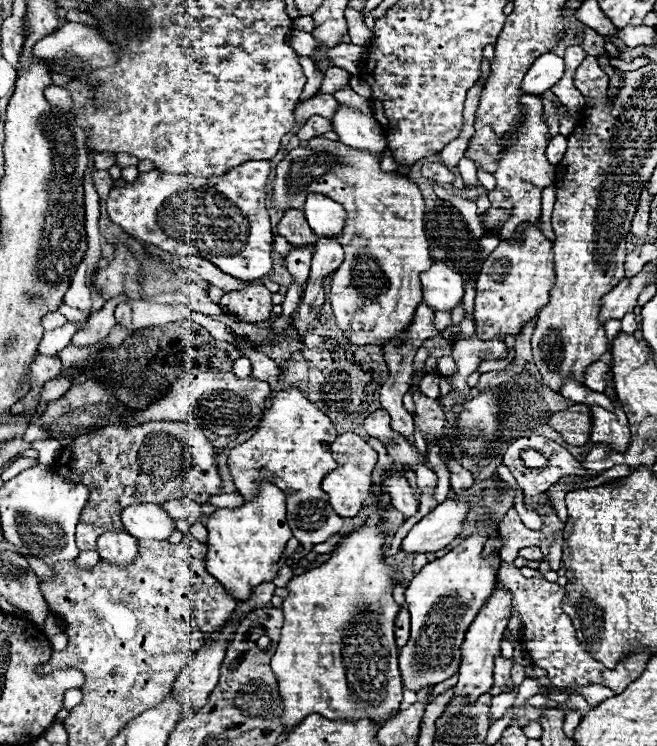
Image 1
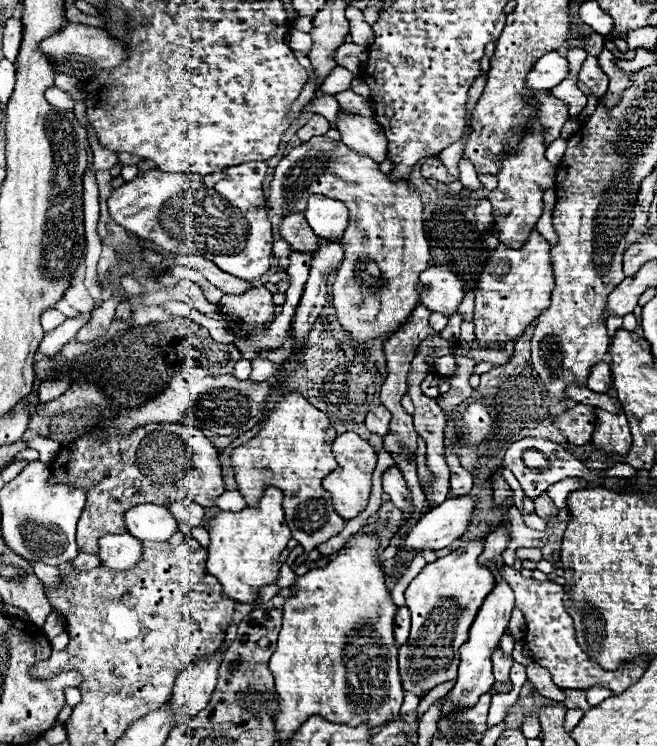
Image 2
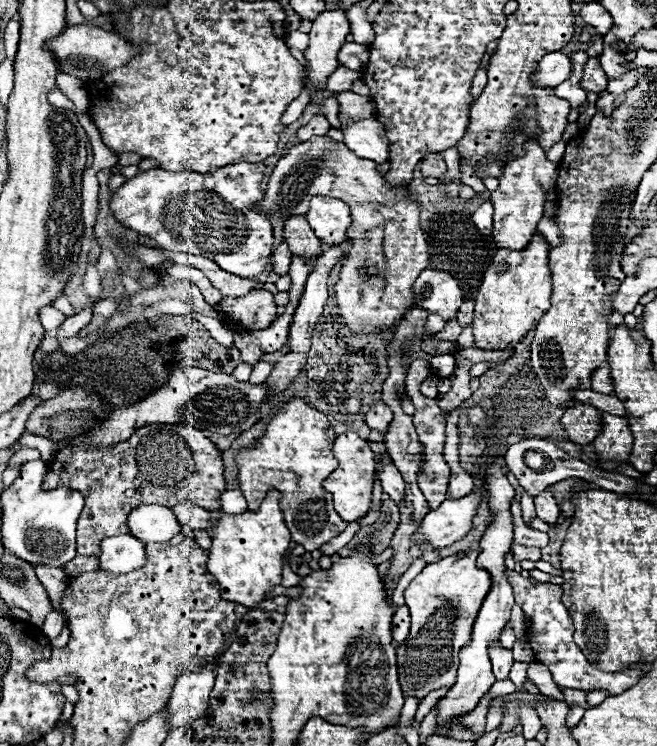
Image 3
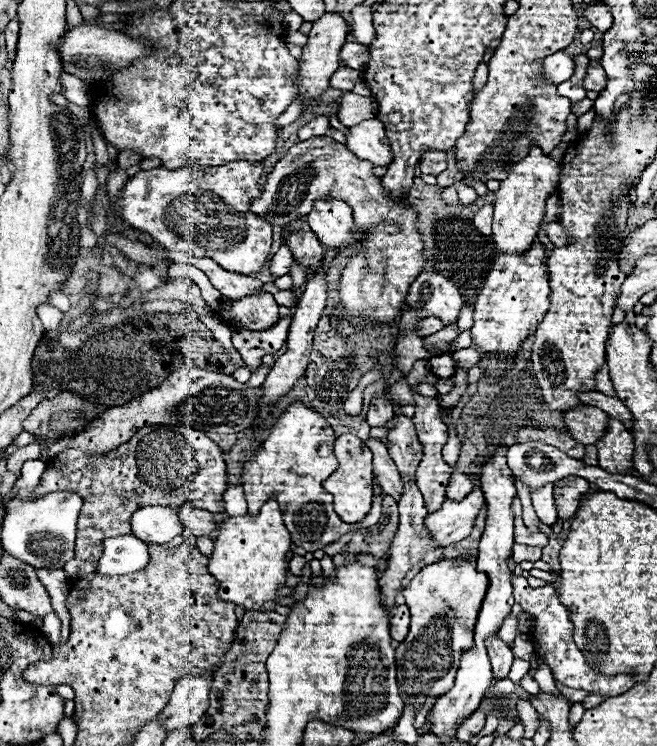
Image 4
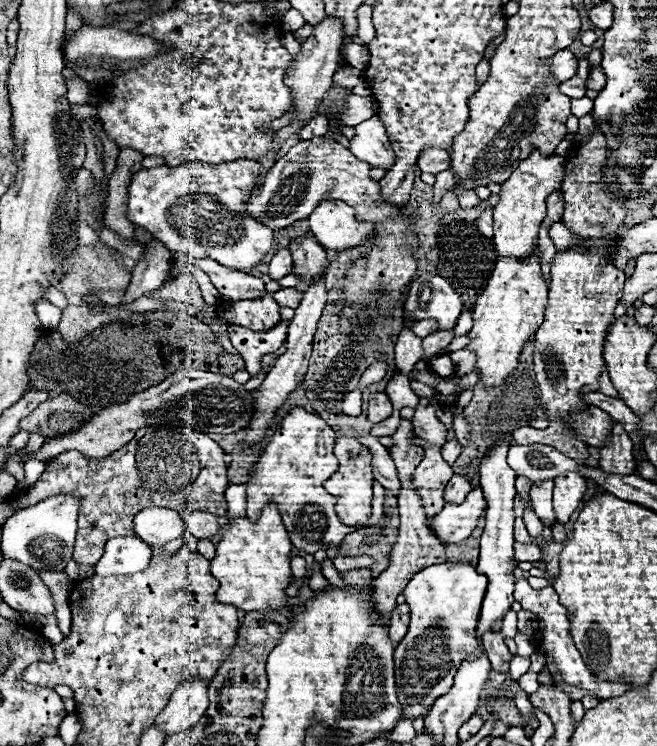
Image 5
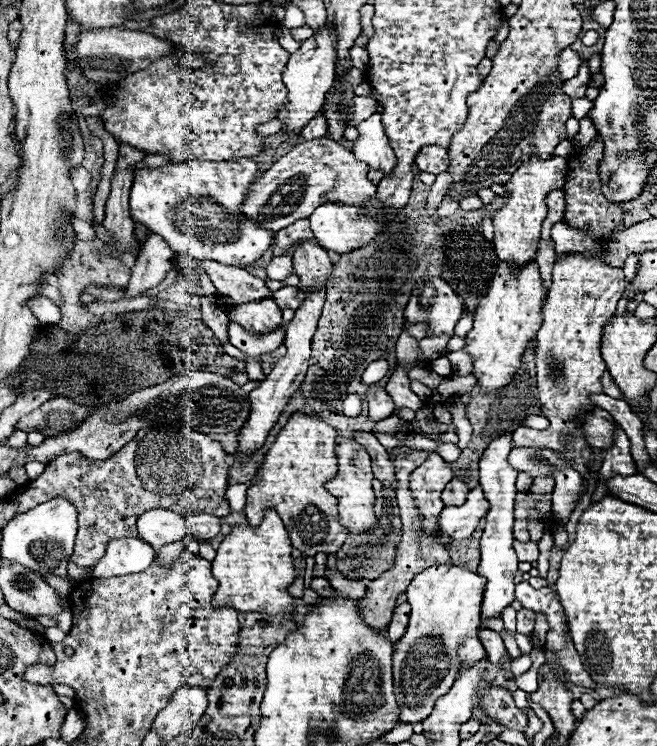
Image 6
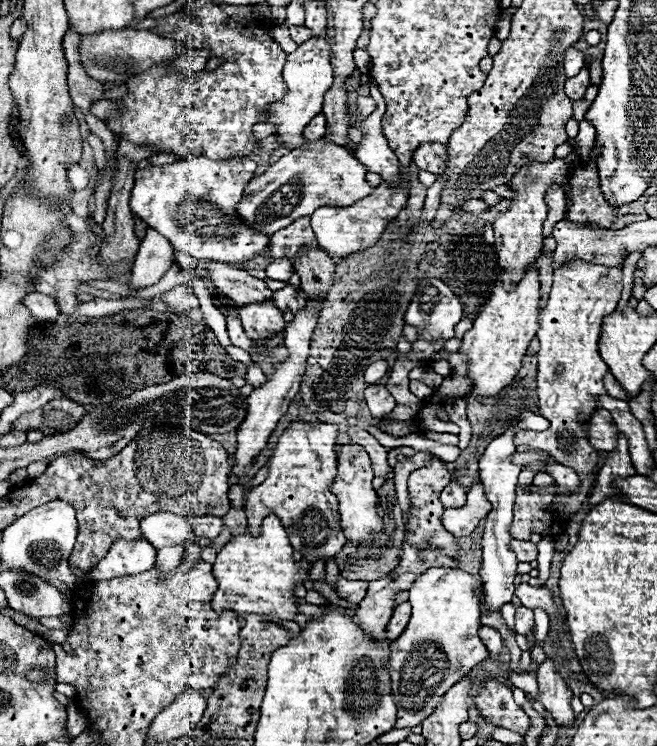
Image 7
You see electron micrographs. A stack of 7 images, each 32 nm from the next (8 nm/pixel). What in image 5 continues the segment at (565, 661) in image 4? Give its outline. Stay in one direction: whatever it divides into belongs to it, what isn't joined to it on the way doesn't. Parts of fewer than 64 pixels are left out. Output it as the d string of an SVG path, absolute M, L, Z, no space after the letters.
M520 578L516 582L516 590L514 590L514 598L522 604L524 610L530 610L534 612L542 622L544 622L544 638L542 638L542 644L538 646L542 654L548 656L548 666L552 666L556 672L558 672L558 678L566 684L572 684L576 688L584 688L584 690L590 690L594 692L598 698L614 698L614 696L622 696L622 692L626 692L630 686L624 684L624 682L602 682L598 680L588 668L586 664L582 662L582 656L580 652L576 650L574 642L572 642L572 636L570 636L570 622L568 622L568 616L566 616L566 608L558 602L558 594L554 592L552 586L546 586L546 588L532 588L528 584L528 580Z

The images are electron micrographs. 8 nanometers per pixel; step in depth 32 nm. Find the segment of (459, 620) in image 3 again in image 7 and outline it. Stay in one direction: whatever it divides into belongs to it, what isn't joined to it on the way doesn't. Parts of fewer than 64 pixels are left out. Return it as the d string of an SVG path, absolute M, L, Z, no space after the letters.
M428 568L410 588L412 616L396 640L390 642L388 672L394 690L394 704L398 710L408 712L398 716L394 728L412 728L422 724L442 702L442 696L460 682L478 662L488 658L488 650L478 636L480 608L474 588L482 580L464 570L454 568Z

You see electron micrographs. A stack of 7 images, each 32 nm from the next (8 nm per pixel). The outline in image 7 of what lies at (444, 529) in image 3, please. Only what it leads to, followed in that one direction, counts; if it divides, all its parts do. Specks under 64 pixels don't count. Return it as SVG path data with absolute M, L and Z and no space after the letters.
M478 478L468 488L466 496L468 496L468 500L466 500L464 508L456 508L456 510L446 508L444 516L442 516L444 528L448 532L454 532L454 536L458 536L458 538L474 532L478 522L482 518L486 518L488 512L492 510L492 504L488 502L488 498L484 494L484 486L482 486L482 482Z

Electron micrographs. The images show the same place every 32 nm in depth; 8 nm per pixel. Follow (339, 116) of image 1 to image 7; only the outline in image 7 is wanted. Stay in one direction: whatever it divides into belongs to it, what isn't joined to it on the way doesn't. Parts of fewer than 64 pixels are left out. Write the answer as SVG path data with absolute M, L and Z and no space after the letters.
M362 74L361 84L370 88L370 96L376 101L377 107L364 122L362 122L362 130L364 130L364 140L358 142L354 154L356 158L370 170L382 176L384 182L398 182L400 180L400 164L398 158L394 156L394 152L388 148L386 138L382 136L382 114L385 113L385 100L378 92L378 84L370 78L370 74Z

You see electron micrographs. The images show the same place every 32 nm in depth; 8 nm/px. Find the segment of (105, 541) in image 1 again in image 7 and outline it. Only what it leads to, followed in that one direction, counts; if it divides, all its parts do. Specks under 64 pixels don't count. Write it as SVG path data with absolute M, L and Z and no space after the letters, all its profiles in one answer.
M118 540L90 572L94 582L136 576L154 568L156 548L146 540Z

